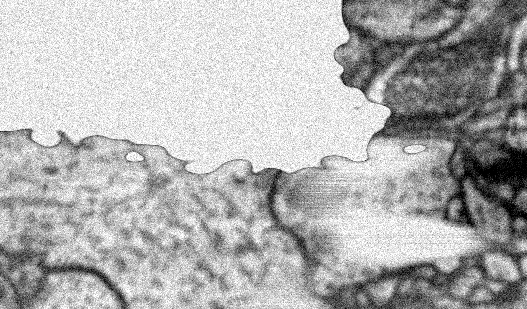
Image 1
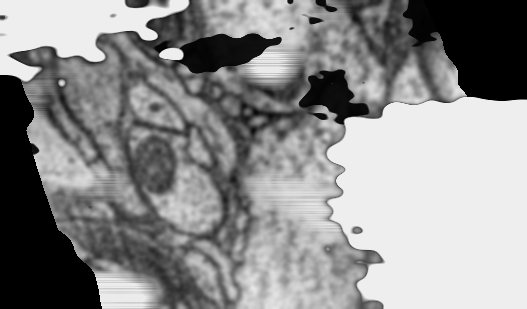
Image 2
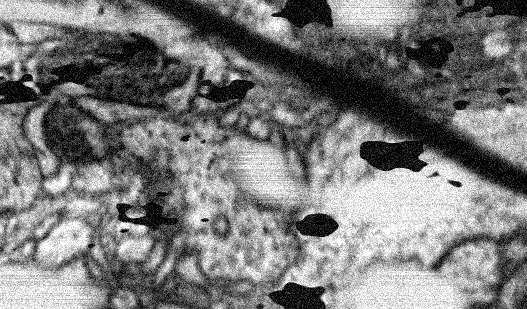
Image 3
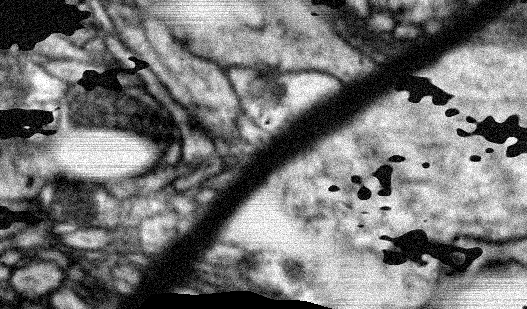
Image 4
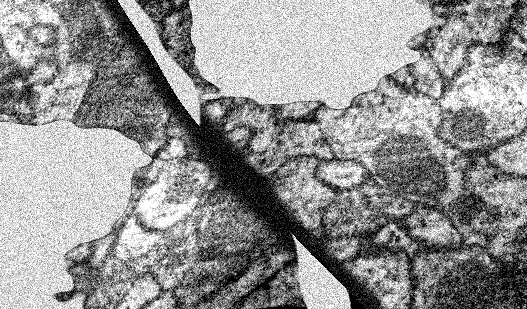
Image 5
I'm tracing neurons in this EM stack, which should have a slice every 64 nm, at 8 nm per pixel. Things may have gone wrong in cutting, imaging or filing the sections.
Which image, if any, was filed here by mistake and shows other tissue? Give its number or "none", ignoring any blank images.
5

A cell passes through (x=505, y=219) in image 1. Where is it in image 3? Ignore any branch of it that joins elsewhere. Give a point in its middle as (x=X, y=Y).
(x=63, y=243)

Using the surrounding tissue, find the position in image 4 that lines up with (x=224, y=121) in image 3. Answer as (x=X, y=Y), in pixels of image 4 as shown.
(x=209, y=191)

